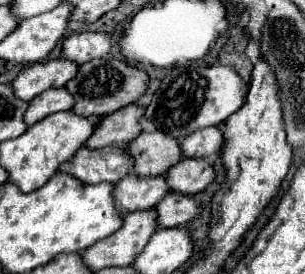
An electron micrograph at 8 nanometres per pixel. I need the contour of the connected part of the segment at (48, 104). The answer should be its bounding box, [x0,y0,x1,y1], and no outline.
[23,88,73,126]

